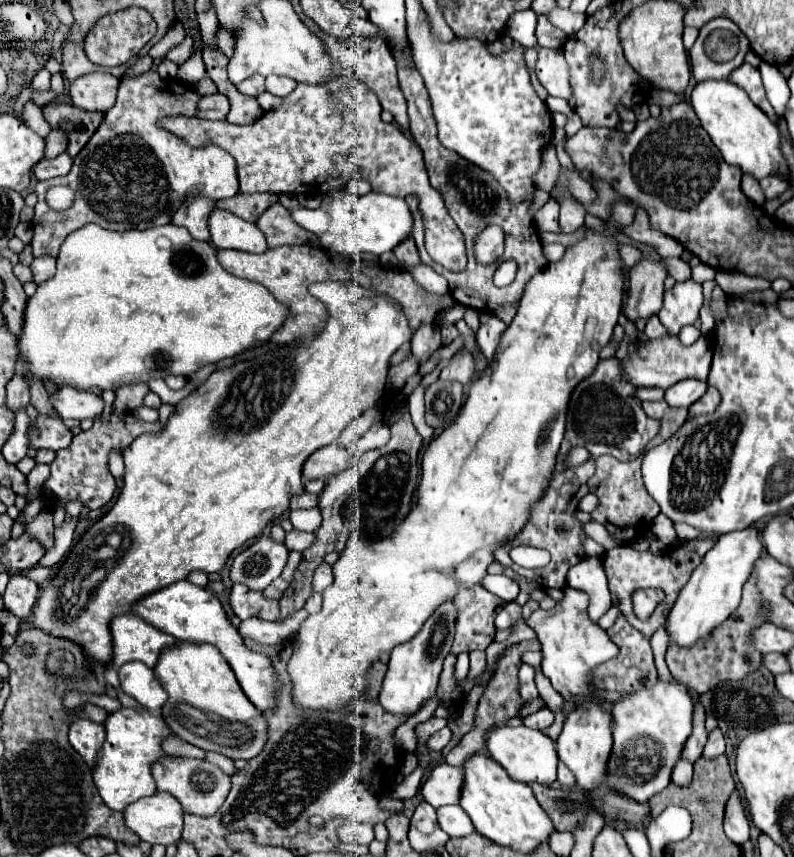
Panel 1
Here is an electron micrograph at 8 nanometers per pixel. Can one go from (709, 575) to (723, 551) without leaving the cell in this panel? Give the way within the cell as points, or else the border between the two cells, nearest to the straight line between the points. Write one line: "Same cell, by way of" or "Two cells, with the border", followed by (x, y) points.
Same cell, by way of (713, 562)

